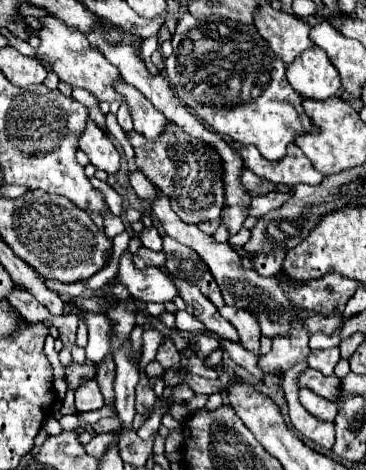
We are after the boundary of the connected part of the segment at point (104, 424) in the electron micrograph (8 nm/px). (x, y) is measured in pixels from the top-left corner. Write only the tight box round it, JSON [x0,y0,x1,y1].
[92,417,120,433]

